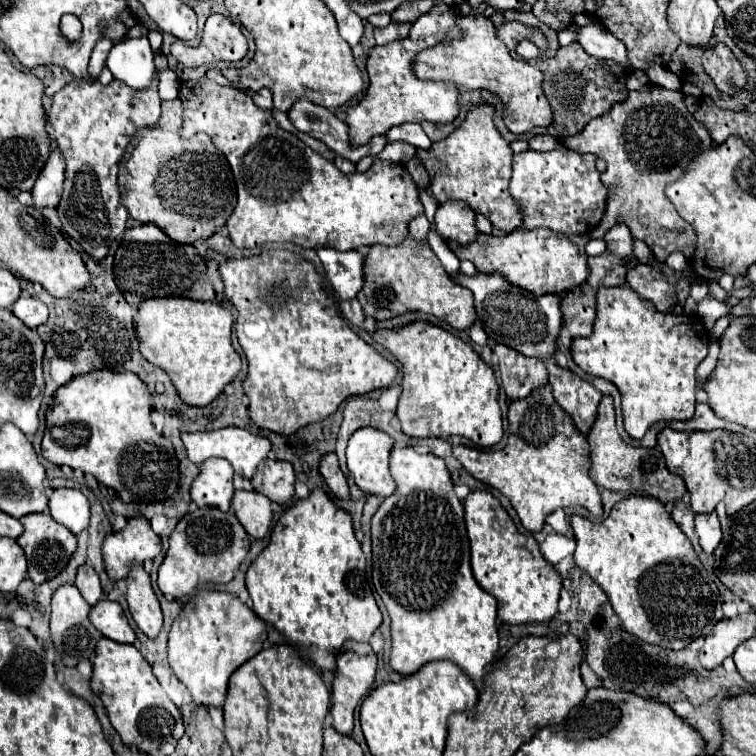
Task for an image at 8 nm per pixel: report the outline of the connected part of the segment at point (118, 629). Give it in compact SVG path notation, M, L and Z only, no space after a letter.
M99 601L91 607L89 615L91 623L97 631L101 631L105 637L117 643L133 643L135 631L127 623L127 617L123 615L123 609L117 601Z

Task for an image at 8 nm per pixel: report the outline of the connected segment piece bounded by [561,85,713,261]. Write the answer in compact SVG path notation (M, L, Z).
M659 85L629 91L625 101L615 103L609 113L585 125L581 135L573 135L561 143L567 149L591 153L607 163L601 181L607 189L613 189L613 197L607 201L601 223L589 231L593 239L603 239L609 227L623 221L631 229L633 239L641 239L651 247L657 261L665 261L673 251L681 251L687 259L693 257L695 231L681 219L663 189L667 183L679 179L683 175L683 165L707 151L713 141L705 125L695 121L687 111L681 91L667 91Z

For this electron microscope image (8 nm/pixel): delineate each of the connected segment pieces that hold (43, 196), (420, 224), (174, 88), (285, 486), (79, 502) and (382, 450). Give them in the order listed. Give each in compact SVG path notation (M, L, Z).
M55 147L45 161L41 175L33 187L33 201L35 207L57 207L61 193L63 193L63 179L65 179L65 161L61 159L61 151Z
M417 215L417 217L409 223L409 233L413 235L413 239L415 239L417 243L427 241L427 239L425 239L425 237L427 237L427 231L429 231L429 221L427 221L425 215Z
M167 69L159 73L159 97L161 99L177 99L179 95L179 79L177 75Z
M267 457L253 473L253 489L275 503L287 503L295 495L295 471L289 461Z
M53 489L47 507L51 517L75 535L89 527L89 501L79 489Z
M363 427L355 431L347 445L347 467L357 483L357 487L369 495L389 497L395 491L395 481L389 473L389 453L393 449L393 437L383 431L373 431L373 427Z

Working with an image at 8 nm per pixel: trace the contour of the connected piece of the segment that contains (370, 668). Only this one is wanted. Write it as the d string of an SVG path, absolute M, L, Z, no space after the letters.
M345 643L341 651L337 653L337 669L333 673L333 685L331 685L331 695L333 695L333 705L331 705L331 715L333 715L333 727L349 735L353 729L353 713L359 701L369 693L369 687L375 681L375 667L377 667L377 655L373 653L369 643Z

